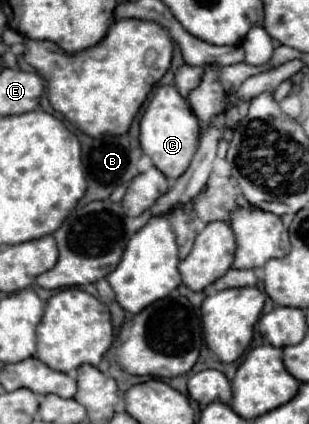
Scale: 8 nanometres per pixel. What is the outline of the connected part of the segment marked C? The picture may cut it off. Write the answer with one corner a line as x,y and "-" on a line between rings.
161,85
141,117
139,143
153,165
167,177
181,177
199,145
199,121
175,85

